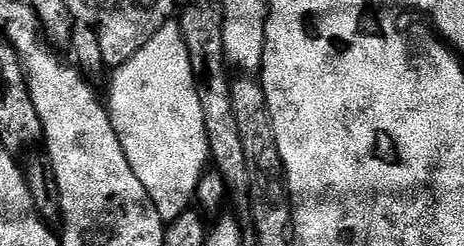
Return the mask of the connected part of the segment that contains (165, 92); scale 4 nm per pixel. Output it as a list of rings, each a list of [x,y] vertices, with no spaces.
[[[176,22],[164,24],[151,38],[151,42],[147,42],[147,46],[143,46],[143,50],[135,54],[135,58],[121,65],[112,75],[107,107],[111,122],[115,126],[115,134],[123,146],[123,154],[127,154],[127,162],[131,162],[135,178],[143,182],[143,190],[147,190],[162,221],[179,218],[179,214],[187,211],[196,197],[201,175],[207,170],[211,157],[203,126],[203,106],[199,106],[197,83],[191,70],[187,42],[183,42],[183,34]]]

